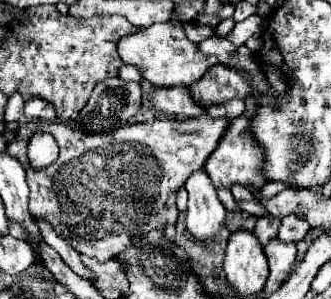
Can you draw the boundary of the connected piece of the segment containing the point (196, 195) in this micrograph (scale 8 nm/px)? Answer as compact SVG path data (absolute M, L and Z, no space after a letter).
M197 170L187 178L185 188L189 192L187 228L197 240L211 240L221 228L227 210L217 198L217 188L205 170Z

